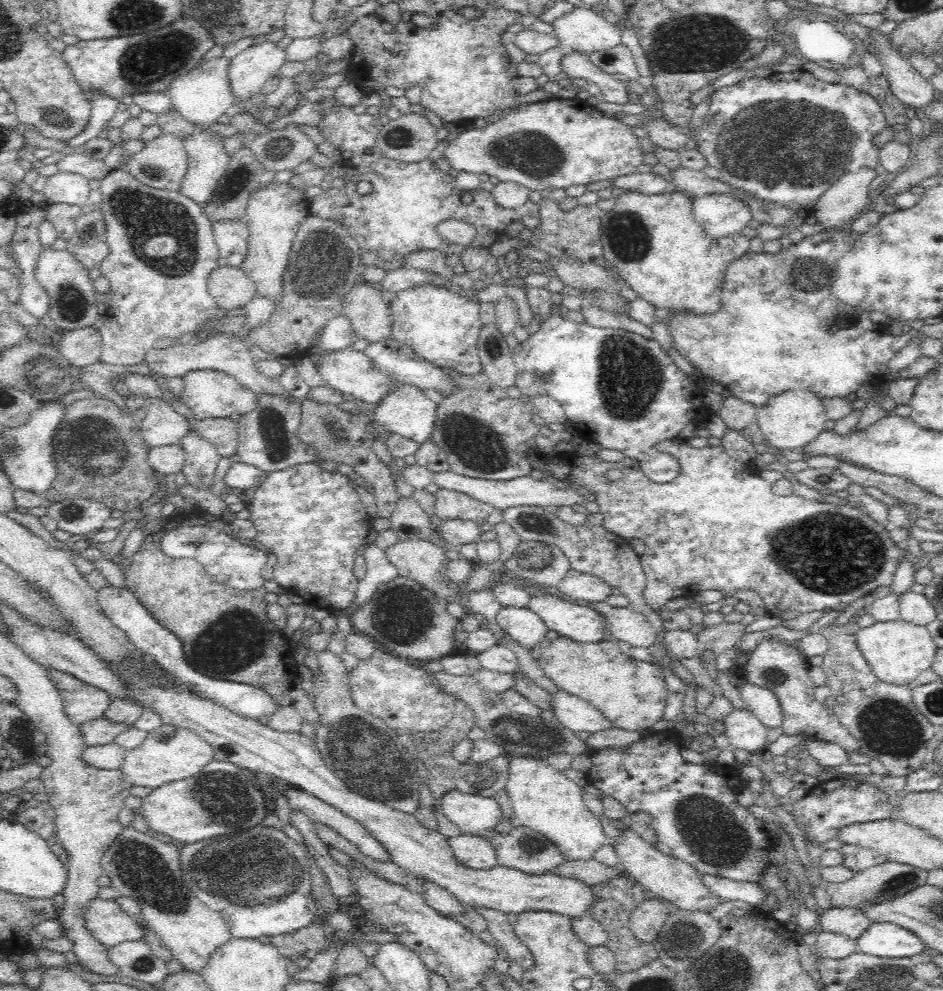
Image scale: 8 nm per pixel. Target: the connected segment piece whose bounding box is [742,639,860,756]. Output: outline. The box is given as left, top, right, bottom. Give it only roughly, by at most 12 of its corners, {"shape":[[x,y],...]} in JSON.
{"shape":[[760,642],[747,682],[776,696],[786,736],[838,744],[858,741],[834,710],[815,701],[799,648]]}

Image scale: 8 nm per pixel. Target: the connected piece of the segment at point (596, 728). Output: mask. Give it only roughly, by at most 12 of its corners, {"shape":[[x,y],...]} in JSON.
{"shape":[[563,690],[550,692],[555,718],[572,732],[610,728],[594,706]]}

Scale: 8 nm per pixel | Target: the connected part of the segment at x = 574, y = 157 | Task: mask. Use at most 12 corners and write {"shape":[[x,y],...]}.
{"shape":[[592,102],[516,106],[460,132],[457,171],[531,190],[636,173],[638,137]]}

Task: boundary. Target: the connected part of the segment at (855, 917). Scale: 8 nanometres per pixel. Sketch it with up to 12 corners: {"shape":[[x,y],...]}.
{"shape":[[854,907],[820,911],[820,932],[857,939],[871,925]]}

